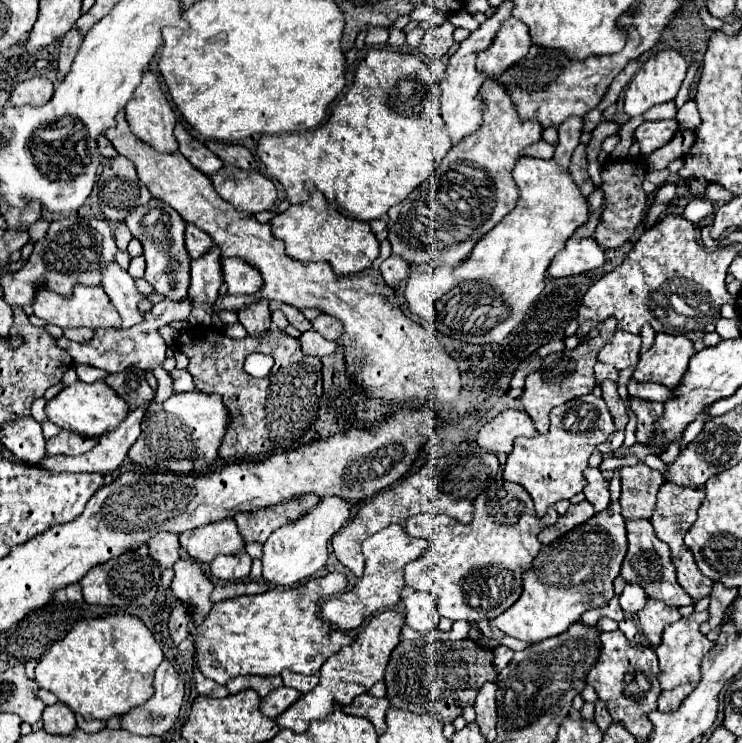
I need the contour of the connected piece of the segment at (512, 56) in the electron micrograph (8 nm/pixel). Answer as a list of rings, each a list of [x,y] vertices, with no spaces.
[[[512,16],[502,24],[490,48],[478,54],[476,70],[484,76],[500,76],[500,72],[520,62],[528,54],[530,46],[532,38],[528,26]]]

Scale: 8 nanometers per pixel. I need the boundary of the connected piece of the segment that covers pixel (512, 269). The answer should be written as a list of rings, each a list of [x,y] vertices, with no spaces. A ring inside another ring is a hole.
[[[522,156],[514,168],[514,180],[520,188],[520,200],[516,208],[500,222],[480,244],[476,244],[474,252],[456,268],[450,266],[418,266],[412,268],[406,286],[406,300],[416,316],[436,322],[434,302],[450,292],[454,286],[466,282],[488,282],[492,288],[492,296],[476,296],[470,310],[460,310],[468,316],[458,316],[452,320],[450,338],[468,342],[468,344],[486,344],[486,342],[502,342],[512,328],[516,328],[526,316],[528,308],[544,290],[546,270],[552,258],[564,248],[566,240],[586,224],[588,220],[588,198],[582,196],[574,178],[566,168],[560,168],[552,158],[538,160],[530,156]],[[420,298],[420,304],[418,304]],[[488,328],[488,330],[486,330]]]

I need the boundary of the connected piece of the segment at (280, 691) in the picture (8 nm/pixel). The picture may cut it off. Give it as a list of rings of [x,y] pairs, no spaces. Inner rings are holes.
[[[276,688],[272,690],[266,698],[262,698],[260,702],[260,710],[264,716],[268,718],[276,718],[280,716],[288,706],[292,706],[296,700],[300,698],[300,692],[298,690],[292,690],[292,688]]]

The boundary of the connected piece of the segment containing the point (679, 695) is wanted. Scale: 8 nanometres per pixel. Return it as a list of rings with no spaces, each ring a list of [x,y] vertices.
[[[678,686],[674,690],[664,690],[658,696],[658,710],[660,712],[672,712],[680,706],[680,702],[694,690],[694,686]]]

